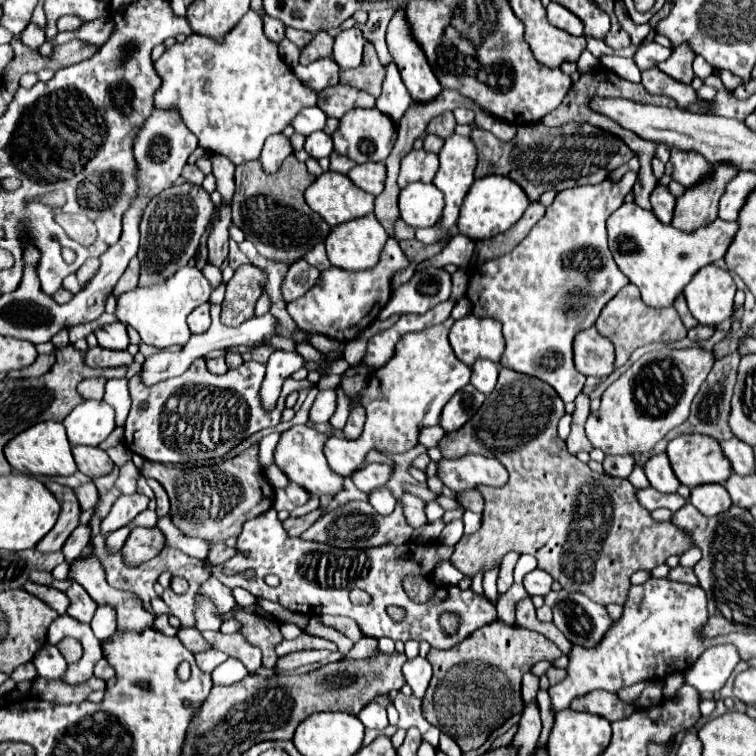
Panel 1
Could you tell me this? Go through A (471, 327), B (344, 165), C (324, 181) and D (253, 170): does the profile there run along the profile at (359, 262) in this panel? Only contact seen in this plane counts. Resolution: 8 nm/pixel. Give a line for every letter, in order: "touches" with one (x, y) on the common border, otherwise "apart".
A: apart
B: apart
C: touches (352, 219)
D: touches (327, 235)

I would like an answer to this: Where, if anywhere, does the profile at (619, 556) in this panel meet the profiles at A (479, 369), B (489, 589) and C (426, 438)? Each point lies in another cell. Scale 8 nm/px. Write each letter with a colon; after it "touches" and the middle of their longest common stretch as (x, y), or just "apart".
A: touches (495, 383)
B: touches (491, 567)
C: touches (440, 439)

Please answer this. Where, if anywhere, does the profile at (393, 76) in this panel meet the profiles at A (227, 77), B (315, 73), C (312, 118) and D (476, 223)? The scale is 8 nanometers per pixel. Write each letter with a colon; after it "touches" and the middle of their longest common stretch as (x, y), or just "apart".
A: apart
B: apart
C: apart
D: apart

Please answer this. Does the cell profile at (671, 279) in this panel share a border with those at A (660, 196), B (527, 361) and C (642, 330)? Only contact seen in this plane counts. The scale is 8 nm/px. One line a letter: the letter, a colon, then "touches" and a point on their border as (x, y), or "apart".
A: touches (659, 219)
B: touches (608, 246)
C: touches (644, 302)

